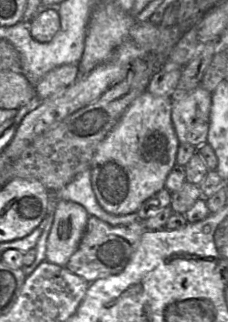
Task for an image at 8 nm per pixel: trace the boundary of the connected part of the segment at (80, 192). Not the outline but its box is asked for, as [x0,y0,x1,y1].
[52,170,139,226]

